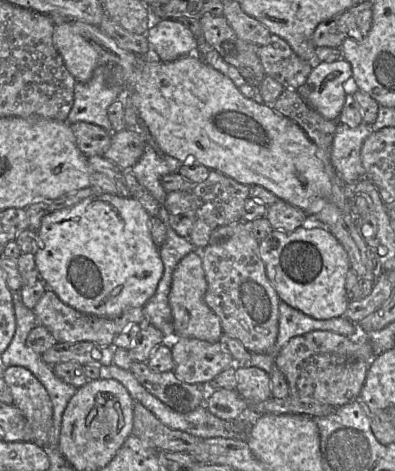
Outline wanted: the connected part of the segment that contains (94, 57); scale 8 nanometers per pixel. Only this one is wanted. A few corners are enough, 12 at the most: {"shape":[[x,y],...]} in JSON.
{"shape":[[69,22],[54,26],[53,43],[76,81],[99,65],[94,47]]}

